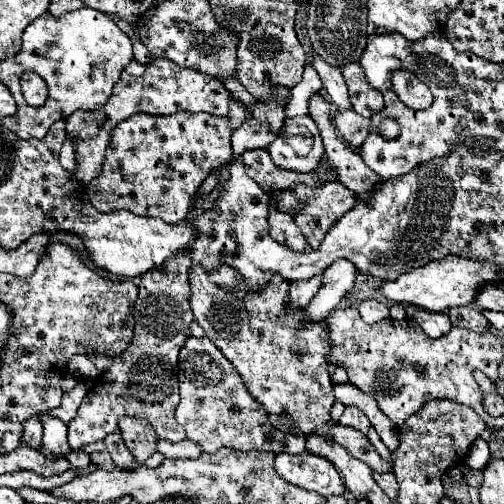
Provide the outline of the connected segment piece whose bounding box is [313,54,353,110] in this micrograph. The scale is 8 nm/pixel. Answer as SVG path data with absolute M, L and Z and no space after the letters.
M313 54L313 66L319 72L321 82L323 82L323 88L331 96L333 106L337 110L353 110L351 104L349 104L349 90L347 90L347 84L343 80L343 76L341 76L341 70L329 66L317 54Z

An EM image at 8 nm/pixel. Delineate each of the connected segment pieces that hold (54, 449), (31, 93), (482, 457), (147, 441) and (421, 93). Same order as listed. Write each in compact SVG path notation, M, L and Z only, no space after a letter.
M45 414L41 422L43 422L43 448L55 458L67 456L71 452L71 446L67 444L67 424L49 414Z
M27 72L25 76L21 76L21 88L23 88L23 96L31 106L39 106L47 100L47 84L45 80L41 80L35 72Z
M477 438L477 440L473 442L469 454L467 454L465 464L467 464L469 468L479 468L479 470L481 470L481 468L485 468L487 462L489 462L489 446L487 446L487 442L485 442L483 438Z
M127 416L127 418L119 420L119 428L121 428L123 440L125 440L127 448L131 450L131 454L135 456L135 460L139 464L145 464L145 460L155 452L155 444L157 444L153 426Z
M397 70L393 74L393 90L397 92L397 98L413 110L425 110L431 106L433 98L429 88L421 80L417 80L413 72Z

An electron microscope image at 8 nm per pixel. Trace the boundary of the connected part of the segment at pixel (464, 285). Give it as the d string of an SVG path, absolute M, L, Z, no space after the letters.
M445 256L443 260L433 260L421 268L413 268L411 272L401 274L393 282L391 280L383 282L379 290L387 300L393 300L399 304L413 304L429 312L443 312L453 306L467 306L477 294L479 286L485 282L503 284L503 280L497 276L497 270L499 268L489 262L475 262L475 260L465 260L459 256Z

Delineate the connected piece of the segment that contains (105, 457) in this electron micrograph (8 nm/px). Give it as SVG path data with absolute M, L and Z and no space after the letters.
M103 450L103 452L93 452L93 454L91 454L91 462L97 464L99 468L103 468L103 470L113 470L113 468L115 468L115 464L113 464L113 460L111 460L111 456L109 456L107 450Z

